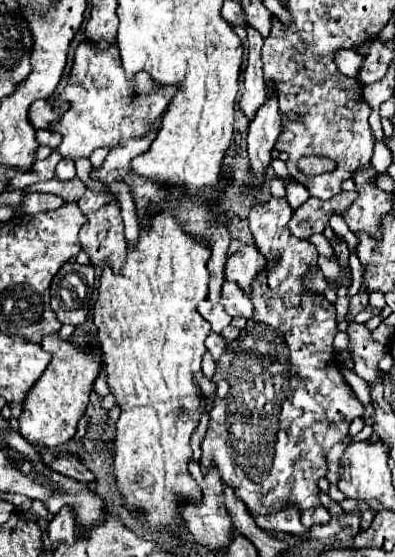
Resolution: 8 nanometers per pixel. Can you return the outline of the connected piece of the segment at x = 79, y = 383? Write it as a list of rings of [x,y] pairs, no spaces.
[[[59,332],[45,336],[41,346],[45,346],[53,360],[25,398],[23,414],[19,416],[19,430],[21,436],[25,436],[29,442],[41,444],[45,448],[55,448],[71,440],[77,432],[77,422],[89,404],[89,394],[99,376],[101,354],[95,338],[89,344],[77,346],[71,340],[61,340]]]

